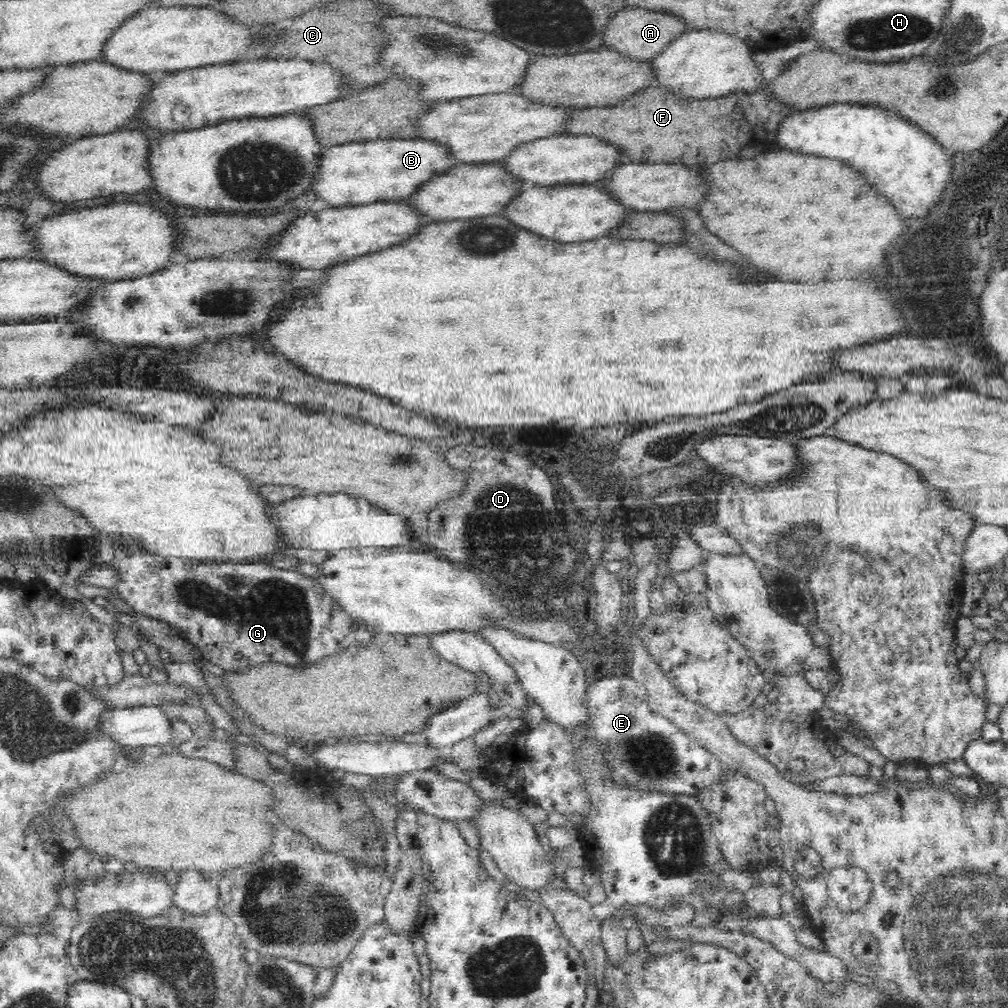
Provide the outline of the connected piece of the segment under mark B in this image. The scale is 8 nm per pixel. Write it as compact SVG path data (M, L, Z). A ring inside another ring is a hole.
M384 139L364 141L360 143L348 143L326 147L324 156L318 164L318 176L314 180L311 189L318 198L322 198L330 206L372 204L378 201L403 202L412 194L418 194L422 186L426 186L430 180L436 180L444 176L450 168L456 168L462 162L442 143L436 139Z

